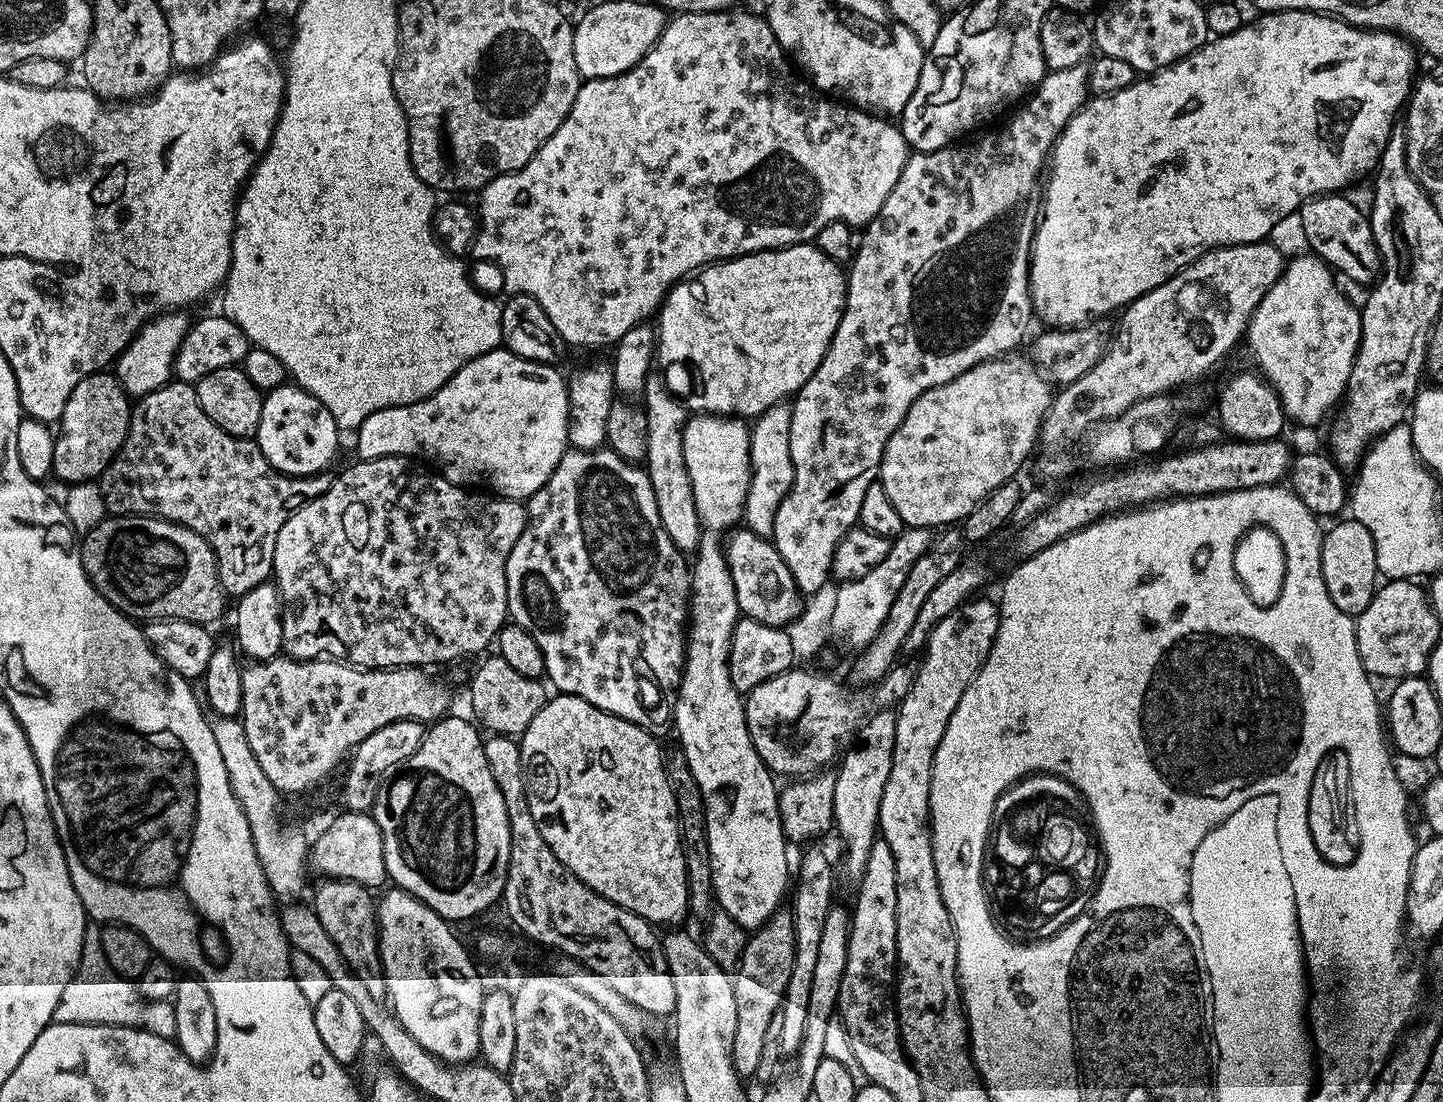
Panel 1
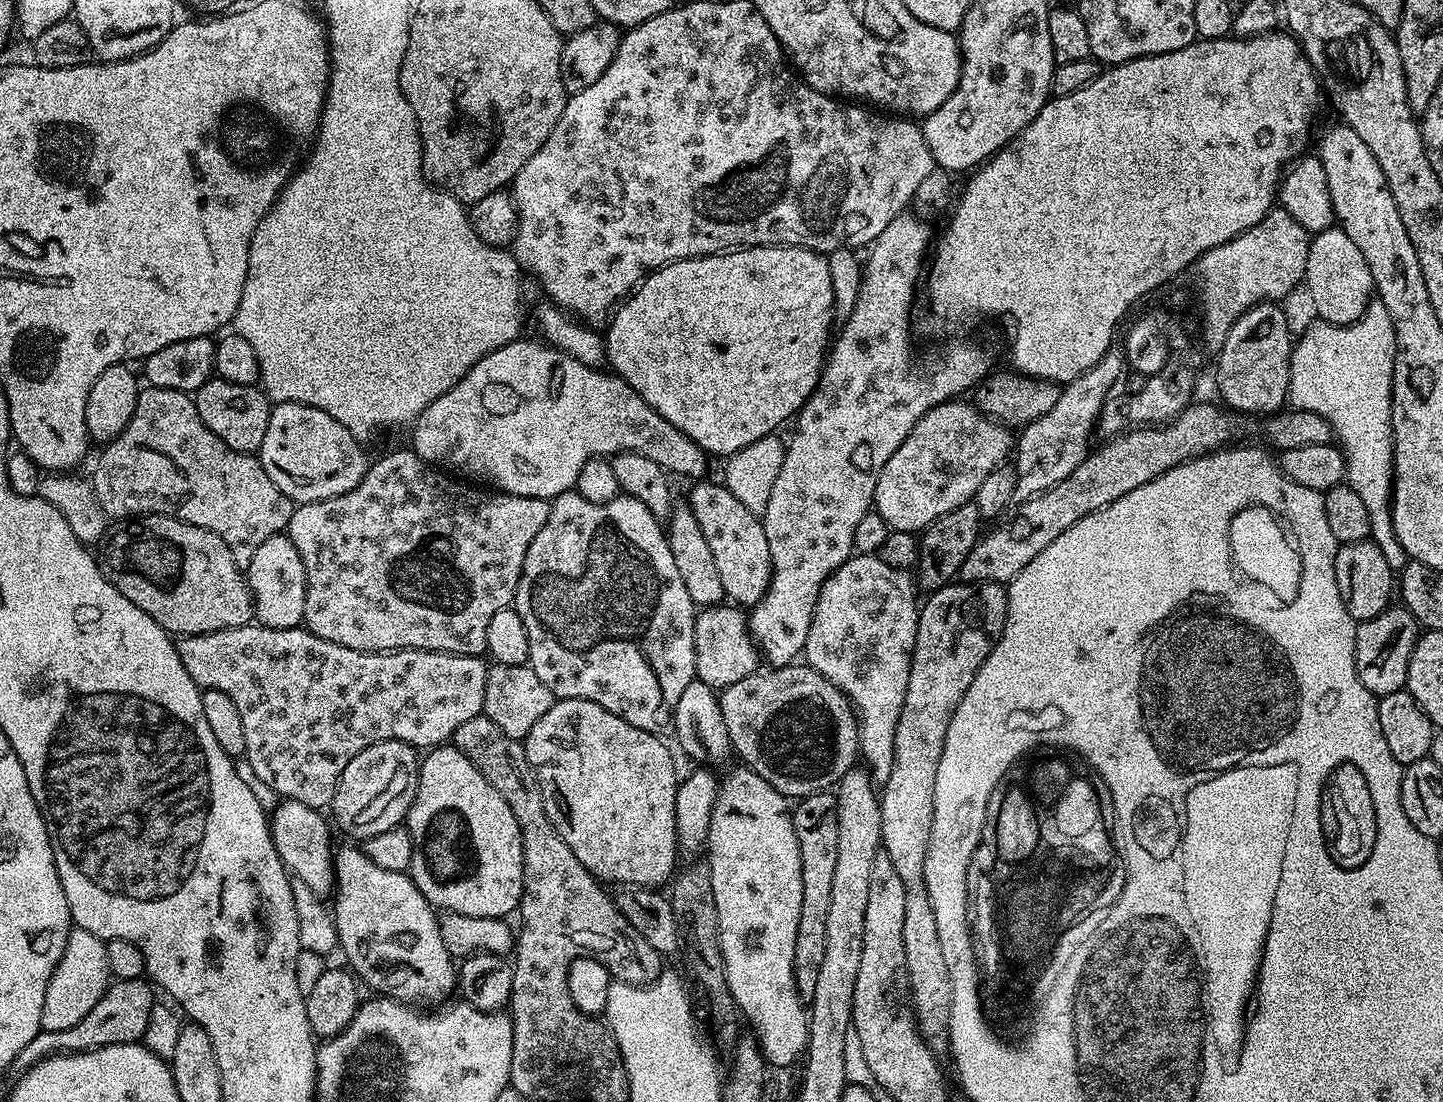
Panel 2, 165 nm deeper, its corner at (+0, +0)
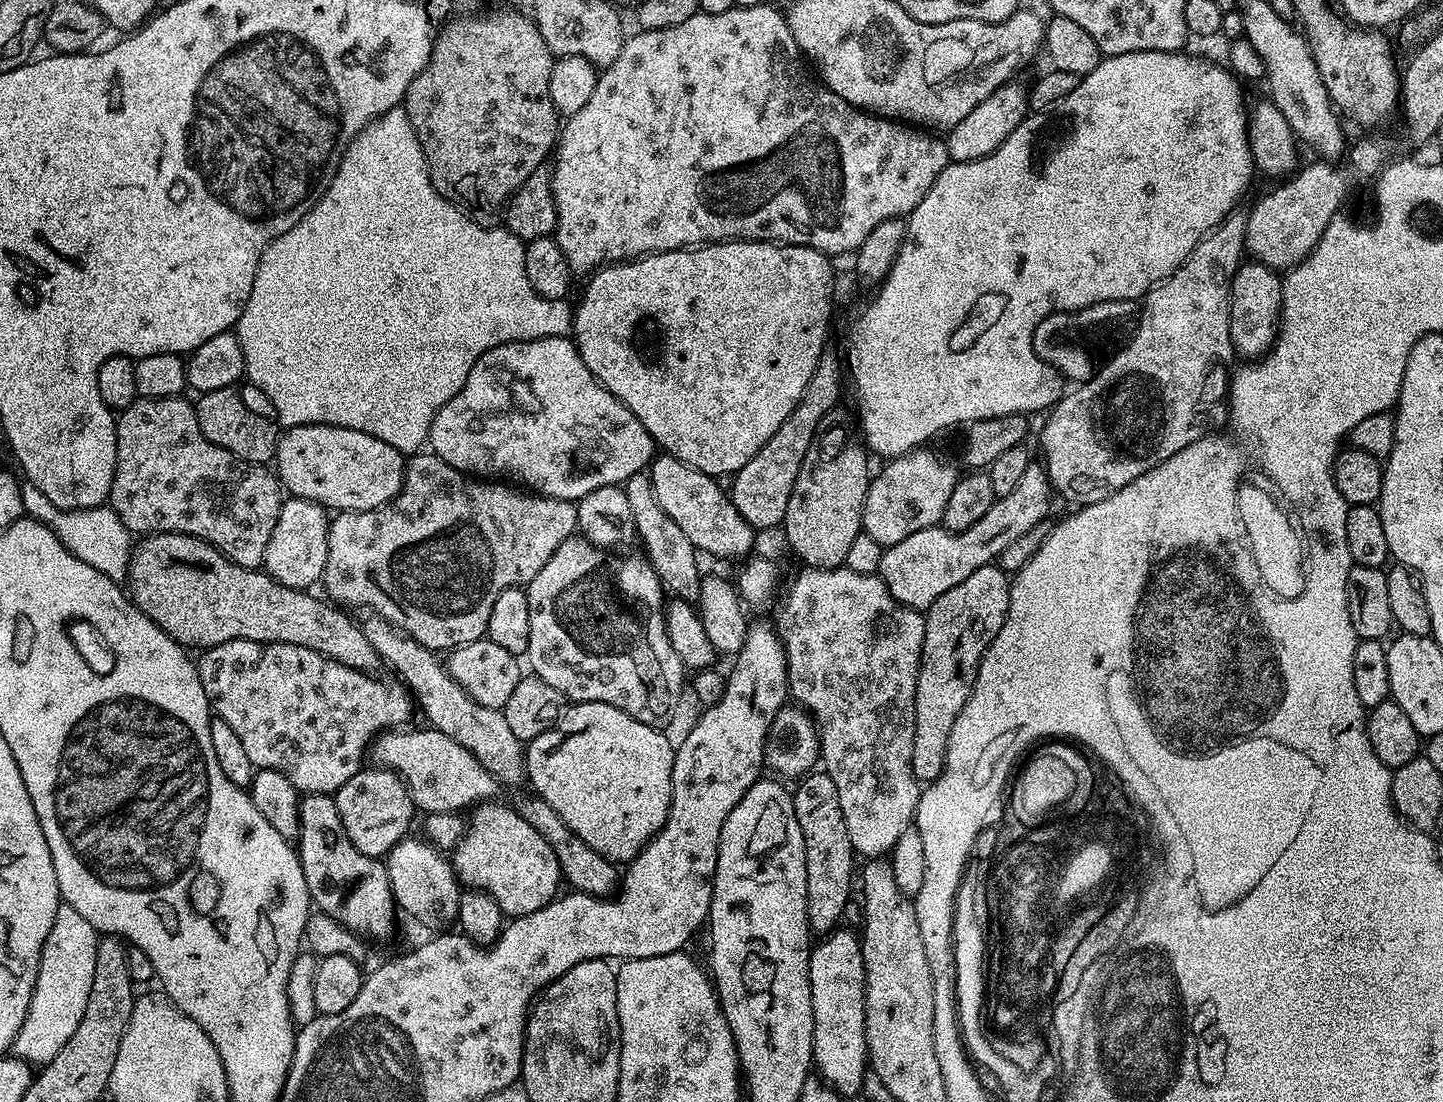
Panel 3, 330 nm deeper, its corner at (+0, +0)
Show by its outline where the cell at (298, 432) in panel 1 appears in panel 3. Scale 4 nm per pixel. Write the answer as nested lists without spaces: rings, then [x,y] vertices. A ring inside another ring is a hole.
[[[307,424],[287,429],[277,439],[274,472],[281,485],[287,491],[289,488],[292,496],[301,496],[304,500],[323,504],[328,510],[365,512],[389,504],[400,493],[404,485],[405,463],[405,453],[394,450],[394,446],[390,446],[390,442],[382,442],[382,438],[362,434],[362,430],[329,424]]]

